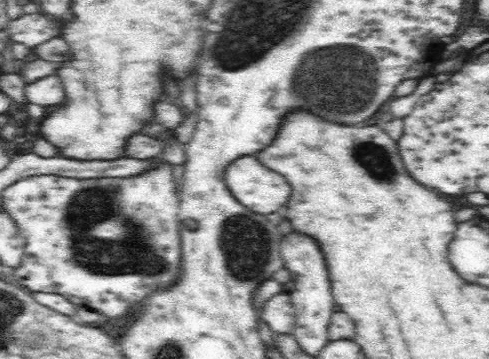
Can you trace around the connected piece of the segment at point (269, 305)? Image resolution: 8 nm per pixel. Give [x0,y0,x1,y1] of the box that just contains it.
[260,293,294,336]

